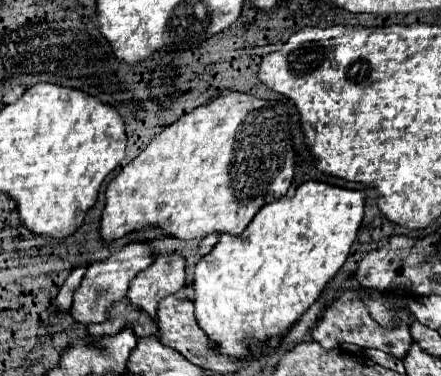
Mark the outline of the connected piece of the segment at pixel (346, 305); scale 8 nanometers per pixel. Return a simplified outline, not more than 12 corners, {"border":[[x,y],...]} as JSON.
{"border":[[345,290],[311,328],[323,348],[355,344],[403,358],[409,326],[379,326]]}

